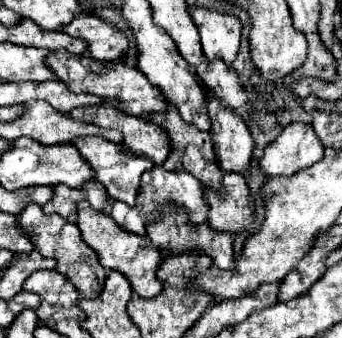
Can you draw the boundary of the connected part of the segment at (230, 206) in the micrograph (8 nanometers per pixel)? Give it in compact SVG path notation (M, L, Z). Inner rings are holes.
M225 172L221 188L205 188L203 196L209 204L207 222L215 230L239 232L253 220L253 200L241 174Z

